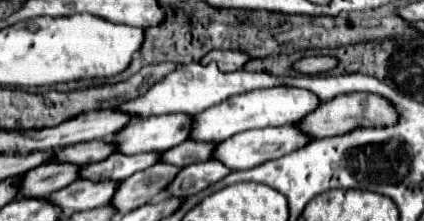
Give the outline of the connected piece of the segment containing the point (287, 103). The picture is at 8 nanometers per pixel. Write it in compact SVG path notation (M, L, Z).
M275 86L275 88L259 88L245 94L231 96L229 100L207 108L205 112L195 116L195 126L191 128L193 140L211 140L211 142L223 142L239 132L253 130L253 128L267 128L267 126L287 126L287 124L299 124L305 116L315 112L319 108L321 100L311 92L303 88L289 88L289 86Z

